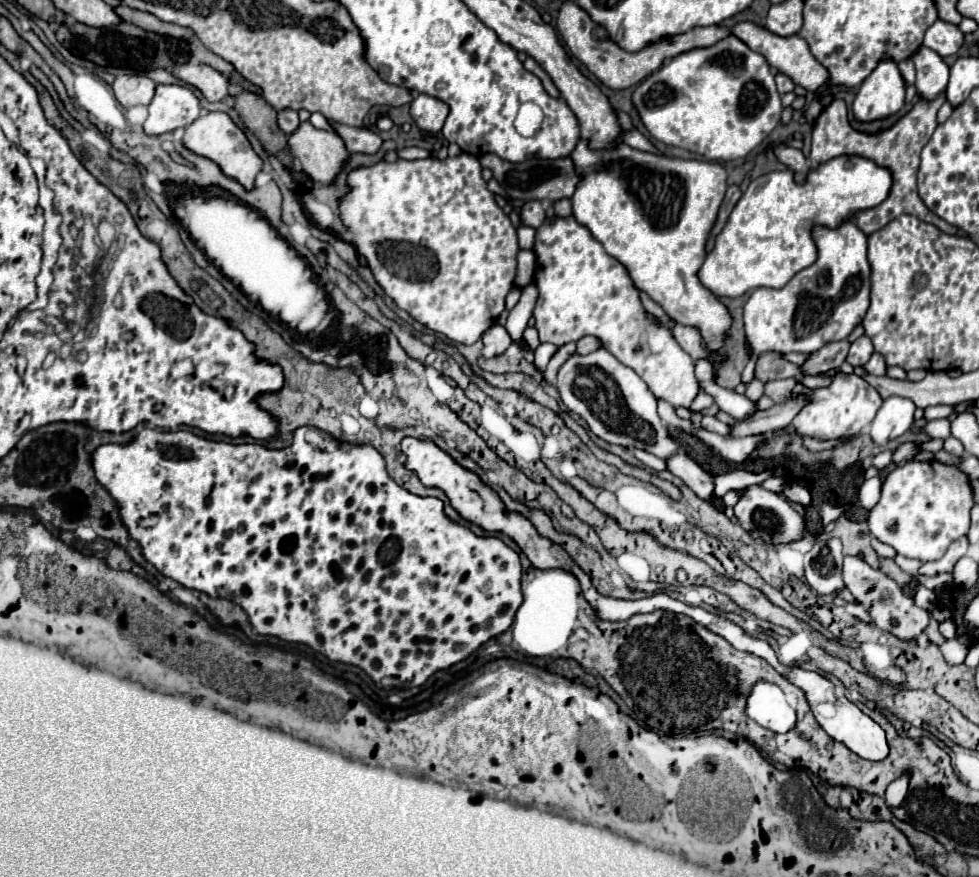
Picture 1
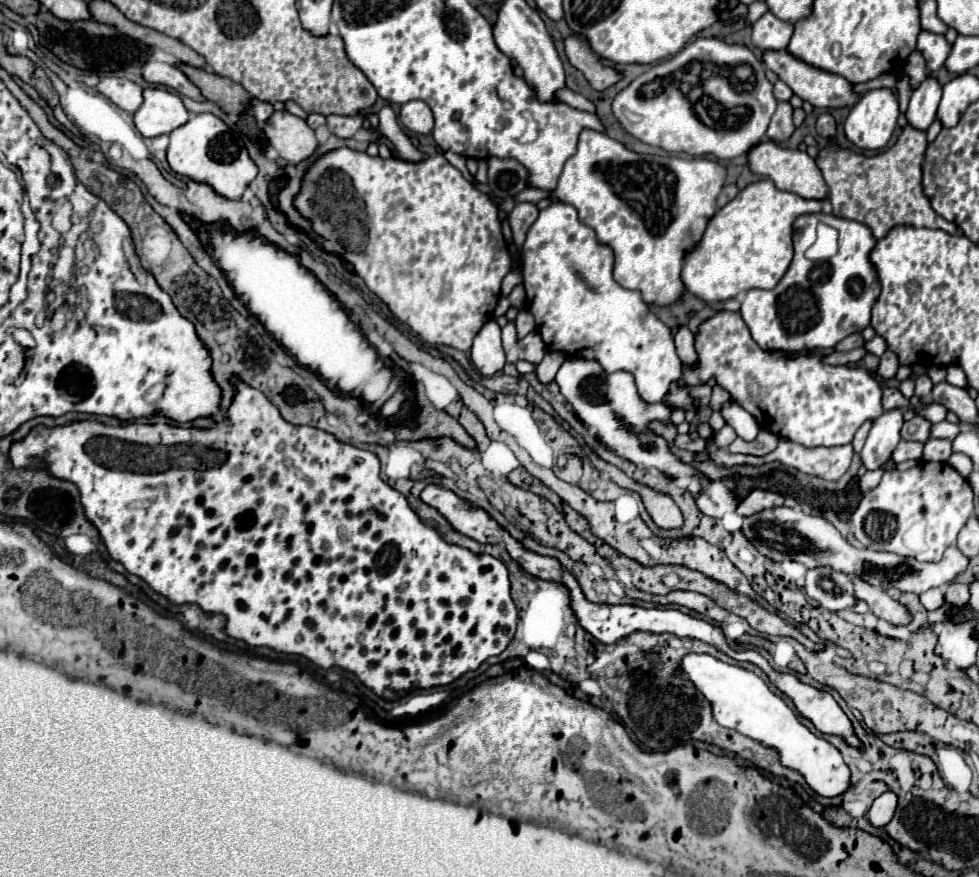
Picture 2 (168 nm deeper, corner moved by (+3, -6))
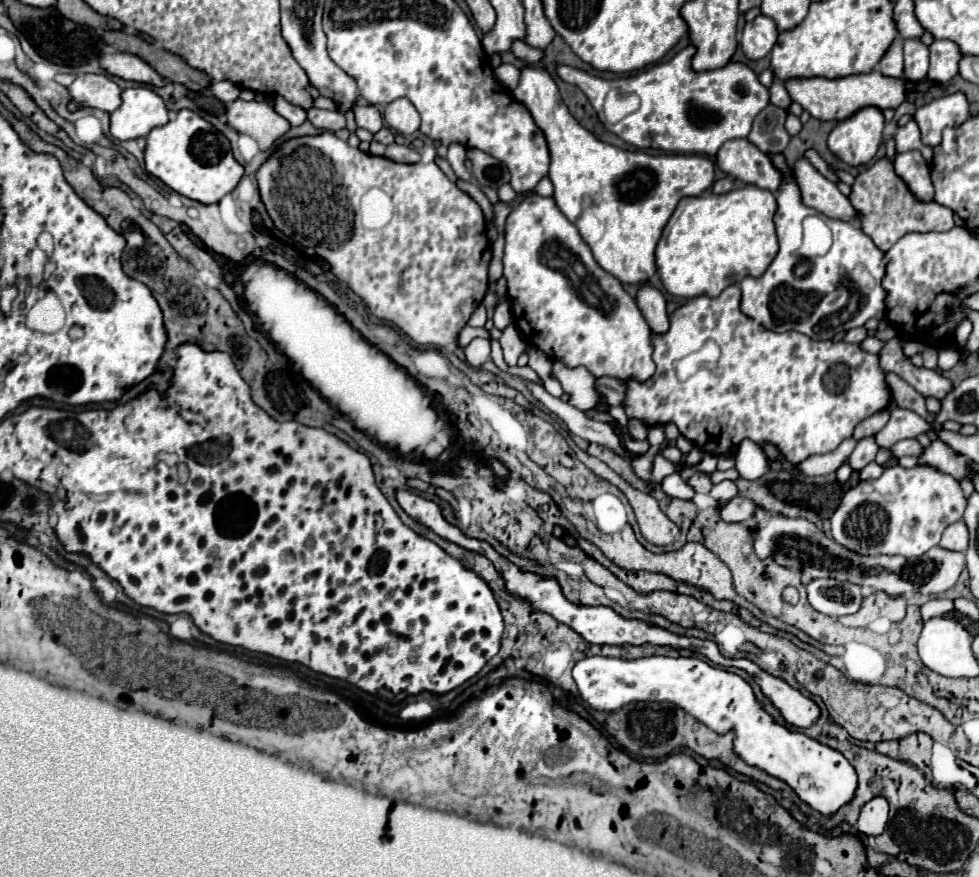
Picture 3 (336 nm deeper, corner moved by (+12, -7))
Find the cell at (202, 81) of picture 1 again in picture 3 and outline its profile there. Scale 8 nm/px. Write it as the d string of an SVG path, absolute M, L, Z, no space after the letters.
M106 52L102 54L102 68L112 74L120 76L124 80L150 84L150 86L164 86L166 78L162 78L150 64L146 64L142 58L134 54L124 52Z

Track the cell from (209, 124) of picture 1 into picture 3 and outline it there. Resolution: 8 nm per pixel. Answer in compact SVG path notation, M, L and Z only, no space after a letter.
M180 110L176 120L154 128L146 144L146 170L182 196L202 204L216 204L236 188L244 168L234 160L228 138L192 110Z

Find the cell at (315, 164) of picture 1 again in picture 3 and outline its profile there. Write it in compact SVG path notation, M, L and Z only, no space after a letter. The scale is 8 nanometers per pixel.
M238 98L228 106L226 116L230 126L242 134L252 136L260 150L270 150L276 140L280 140L290 130L290 122L276 114L274 108L266 102L244 102Z

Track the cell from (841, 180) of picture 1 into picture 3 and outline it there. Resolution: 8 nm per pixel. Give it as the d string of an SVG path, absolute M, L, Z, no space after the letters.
M742 186L728 194L704 194L696 198L684 198L668 220L662 238L660 252L656 248L656 266L664 282L664 288L680 298L698 298L698 296L718 296L732 284L742 282L748 276L762 276L766 268L778 254L778 240L774 230L774 214L778 212L776 196L770 190L758 186Z

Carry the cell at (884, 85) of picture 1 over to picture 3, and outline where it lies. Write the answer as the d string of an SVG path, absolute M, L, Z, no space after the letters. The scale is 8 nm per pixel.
M866 106L834 126L828 136L828 148L846 164L860 166L876 156L882 144L882 130L882 110Z

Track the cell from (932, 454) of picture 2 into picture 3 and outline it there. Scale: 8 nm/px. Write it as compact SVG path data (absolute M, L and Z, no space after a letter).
M900 440L898 444L892 446L894 458L902 458L902 456L916 456L920 458L924 454L924 446L918 440Z

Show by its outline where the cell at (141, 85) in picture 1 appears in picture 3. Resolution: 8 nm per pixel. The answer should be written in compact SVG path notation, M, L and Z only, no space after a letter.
M104 74L78 76L68 90L72 96L72 102L68 104L70 110L92 106L106 112L114 112L122 104L122 90Z

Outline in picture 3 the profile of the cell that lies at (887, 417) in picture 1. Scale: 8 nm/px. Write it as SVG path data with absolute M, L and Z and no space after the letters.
M874 436L862 438L862 440L856 444L854 452L850 454L850 466L852 466L852 470L862 470L866 464L874 462L878 450L880 450L880 446L876 444Z

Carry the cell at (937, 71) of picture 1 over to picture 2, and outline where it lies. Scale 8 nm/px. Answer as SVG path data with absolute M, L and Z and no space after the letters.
M927 77L921 83L921 87L917 91L913 91L913 95L911 95L909 109L905 113L907 123L913 129L927 131L929 125L935 121L939 99L941 99L941 85L937 83L937 79Z

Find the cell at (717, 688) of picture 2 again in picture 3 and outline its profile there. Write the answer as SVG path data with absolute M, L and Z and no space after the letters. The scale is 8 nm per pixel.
M592 656L592 658L584 658L584 660L576 662L572 676L578 684L580 696L596 710L614 712L634 700L654 700L654 702L668 700L668 702L684 708L688 714L692 714L696 720L700 720L702 724L706 724L710 730L714 730L718 734L726 734L726 732L734 730L734 752L746 764L762 768L770 776L784 780L790 788L794 788L794 792L800 796L800 800L804 800L808 806L812 806L820 814L826 814L826 816L834 814L842 804L850 802L854 796L858 782L856 782L856 772L850 766L850 762L838 750L824 746L818 740L814 740L802 732L792 732L786 726L780 726L756 700L752 686L734 672L710 666L708 662L698 660L694 656L678 656L678 658L650 656L650 658L638 658L638 660Z

